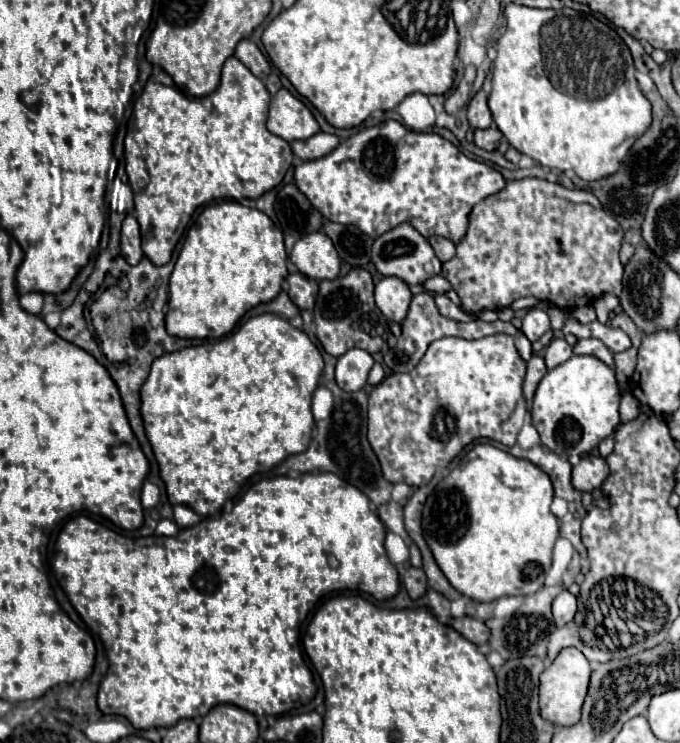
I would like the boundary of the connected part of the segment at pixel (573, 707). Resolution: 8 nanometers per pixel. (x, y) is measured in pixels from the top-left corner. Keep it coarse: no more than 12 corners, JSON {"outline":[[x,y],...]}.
{"outline":[[563,649],[541,673],[541,717],[557,727],[579,721],[589,661]]}

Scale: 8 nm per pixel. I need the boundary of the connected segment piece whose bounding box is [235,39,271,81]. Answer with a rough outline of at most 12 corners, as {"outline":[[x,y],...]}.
{"outline":[[239,41],[237,57],[255,77],[265,81],[269,61],[253,41]]}

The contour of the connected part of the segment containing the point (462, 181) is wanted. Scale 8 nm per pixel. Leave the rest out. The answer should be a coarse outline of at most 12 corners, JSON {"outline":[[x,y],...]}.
{"outline":[[389,119],[295,185],[373,239],[401,223],[457,243],[497,169]]}

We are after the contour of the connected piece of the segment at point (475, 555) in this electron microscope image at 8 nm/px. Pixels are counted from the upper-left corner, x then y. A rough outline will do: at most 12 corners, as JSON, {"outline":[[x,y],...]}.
{"outline":[[475,445],[423,537],[461,595],[543,587],[559,537],[539,467]]}

